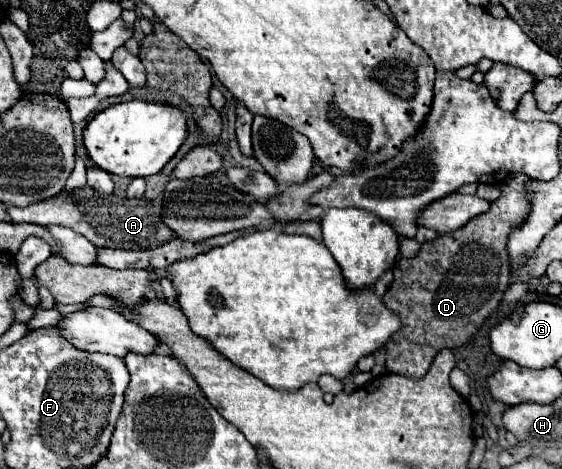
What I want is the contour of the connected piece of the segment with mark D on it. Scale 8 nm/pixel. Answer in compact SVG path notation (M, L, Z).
M523 173L509 175L505 179L505 183L501 185L501 197L491 203L487 213L473 217L465 227L461 227L457 231L443 233L435 241L423 243L417 257L413 257L413 259L401 257L395 263L393 283L389 285L387 293L383 295L385 307L391 309L401 321L401 329L385 345L387 369L391 373L421 379L427 373L437 351L441 351L445 347L455 349L455 347L465 345L477 333L477 329L483 325L485 317L489 317L499 307L503 293L511 285L507 235L513 227L517 227L521 223L521 219L527 215L527 207L529 207L529 199L525 197L525 191L523 191L523 187L527 185L527 179L529 177L525 177Z

